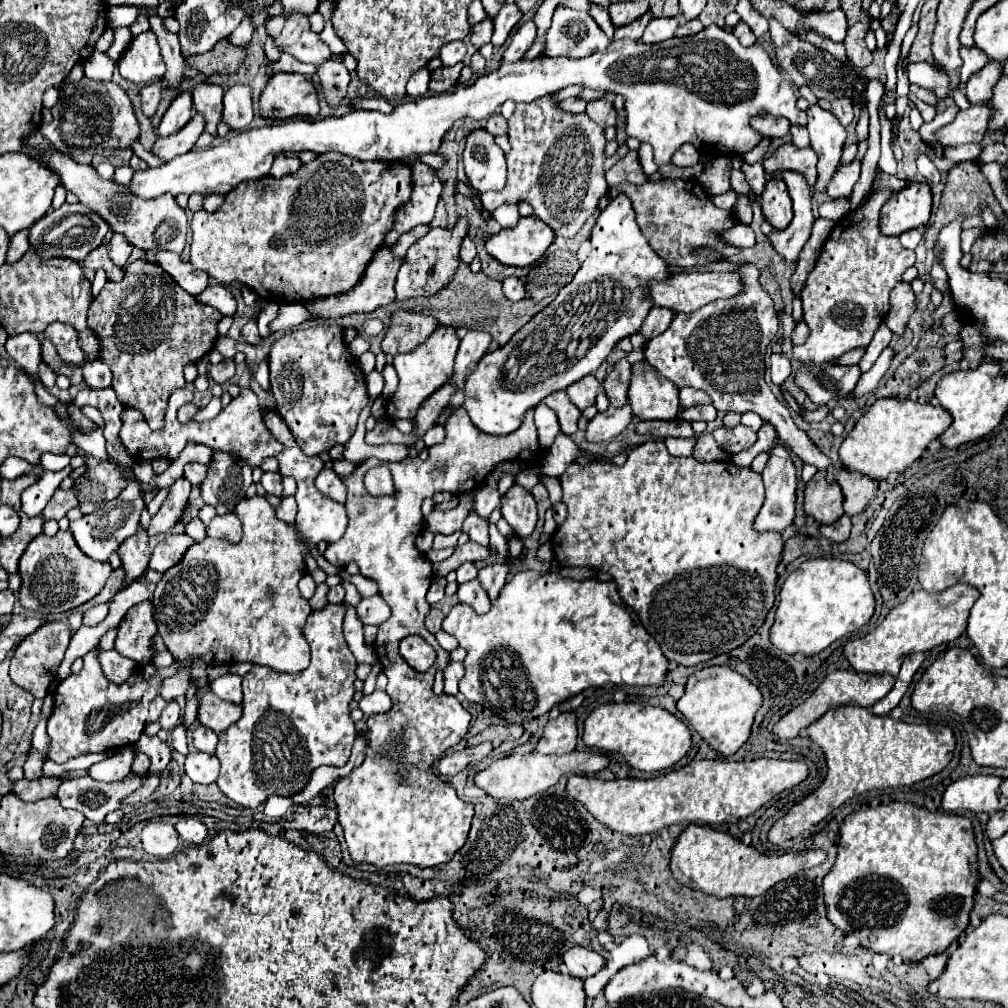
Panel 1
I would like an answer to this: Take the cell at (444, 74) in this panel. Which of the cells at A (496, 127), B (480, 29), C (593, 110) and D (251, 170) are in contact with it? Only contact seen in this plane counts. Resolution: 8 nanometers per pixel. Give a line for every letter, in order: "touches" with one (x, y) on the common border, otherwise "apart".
A: apart
B: apart
C: apart
D: touches (444, 92)

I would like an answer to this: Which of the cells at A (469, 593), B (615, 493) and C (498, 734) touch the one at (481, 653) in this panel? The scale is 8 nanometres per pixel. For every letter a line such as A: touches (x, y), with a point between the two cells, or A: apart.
A: touches (474, 609)
B: touches (655, 640)
C: touches (515, 723)

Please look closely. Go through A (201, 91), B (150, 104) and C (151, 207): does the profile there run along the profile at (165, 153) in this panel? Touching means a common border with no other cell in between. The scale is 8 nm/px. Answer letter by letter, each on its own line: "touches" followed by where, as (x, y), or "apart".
A: touches (203, 120)
B: apart
C: apart

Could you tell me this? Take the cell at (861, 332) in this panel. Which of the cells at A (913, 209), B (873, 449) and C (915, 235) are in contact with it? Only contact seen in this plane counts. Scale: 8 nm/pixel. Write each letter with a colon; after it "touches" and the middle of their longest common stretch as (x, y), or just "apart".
A: touches (879, 220)
B: apart
C: touches (904, 246)

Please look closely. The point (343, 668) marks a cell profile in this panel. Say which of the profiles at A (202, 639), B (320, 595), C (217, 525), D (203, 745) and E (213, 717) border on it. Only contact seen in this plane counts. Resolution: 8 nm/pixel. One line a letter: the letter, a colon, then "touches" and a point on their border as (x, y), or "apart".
A: touches (309, 653)
B: touches (320, 608)
C: apart
D: touches (216, 743)
E: touches (234, 721)

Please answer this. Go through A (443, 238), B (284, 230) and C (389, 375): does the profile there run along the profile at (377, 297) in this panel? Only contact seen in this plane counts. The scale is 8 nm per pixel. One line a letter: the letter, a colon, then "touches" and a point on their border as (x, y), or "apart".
A: touches (395, 278)
B: touches (350, 287)
C: apart

